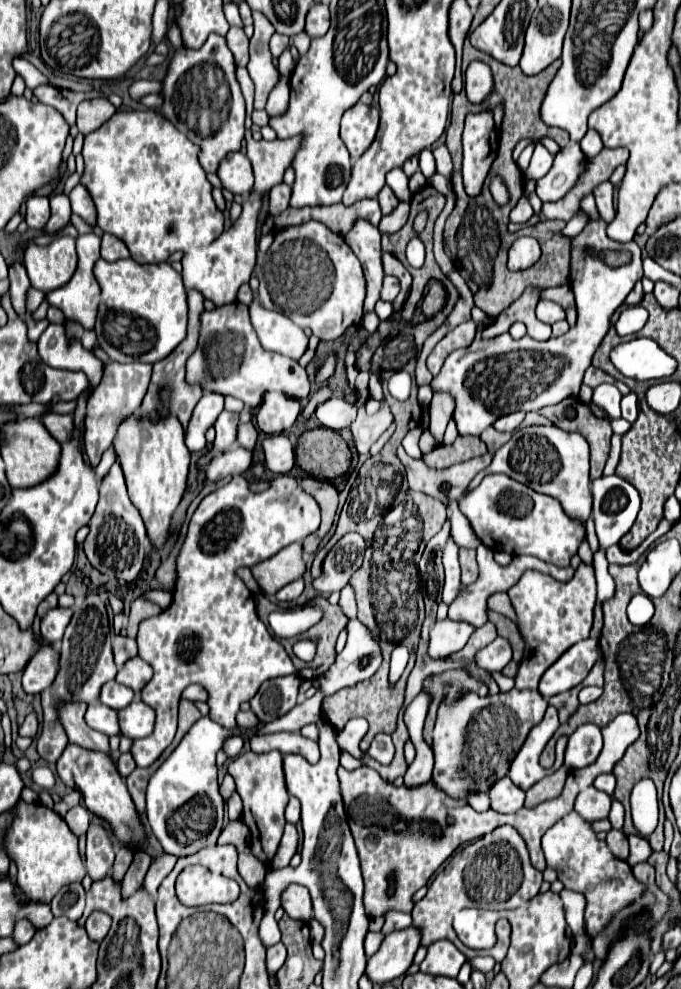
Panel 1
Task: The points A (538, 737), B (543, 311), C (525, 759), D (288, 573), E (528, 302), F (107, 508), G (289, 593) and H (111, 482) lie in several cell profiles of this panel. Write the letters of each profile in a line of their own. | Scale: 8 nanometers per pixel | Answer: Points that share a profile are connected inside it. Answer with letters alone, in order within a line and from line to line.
A C
B
D
E
F H
G

